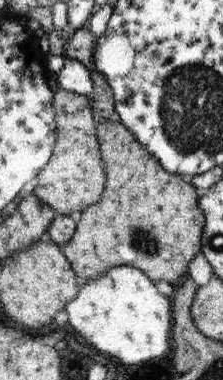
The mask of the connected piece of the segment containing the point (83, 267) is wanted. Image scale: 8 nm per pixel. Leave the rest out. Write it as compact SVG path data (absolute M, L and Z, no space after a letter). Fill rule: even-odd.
M118 117L99 119L97 134L100 143L105 143L105 163L109 163L109 187L104 189L105 199L82 211L73 237L62 247L63 252L83 281L95 280L111 268L130 266L147 272L153 282L167 281L173 286L188 273L187 267L199 251L201 231L204 231L206 222L206 216L199 208L193 183L189 178L165 171L159 159L136 139L133 131Z

